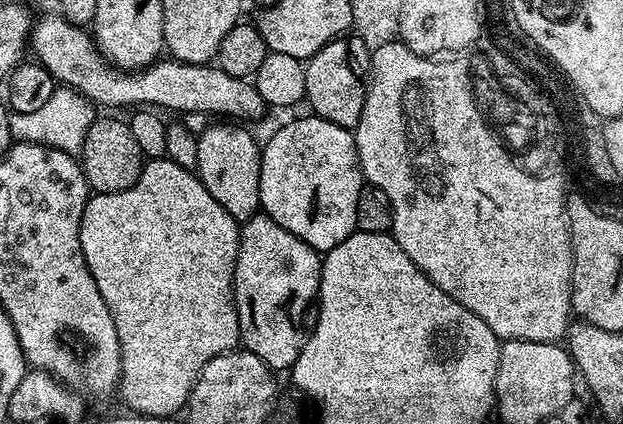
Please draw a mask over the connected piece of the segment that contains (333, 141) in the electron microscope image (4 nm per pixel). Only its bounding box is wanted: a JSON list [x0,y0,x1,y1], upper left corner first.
[260,114,364,254]

